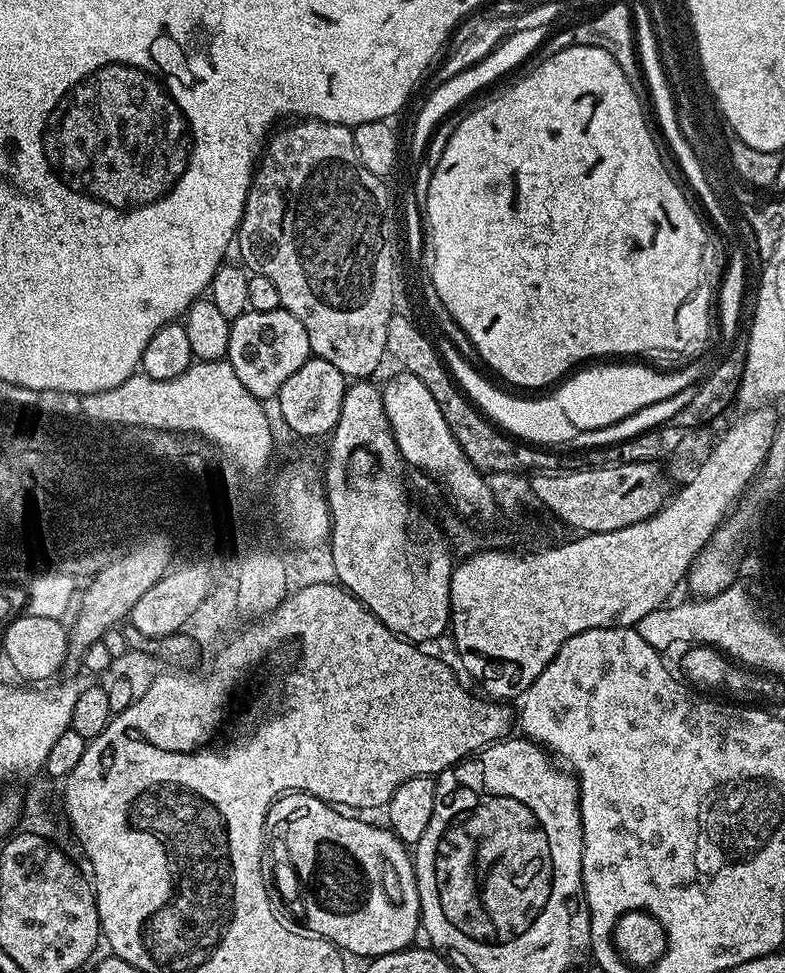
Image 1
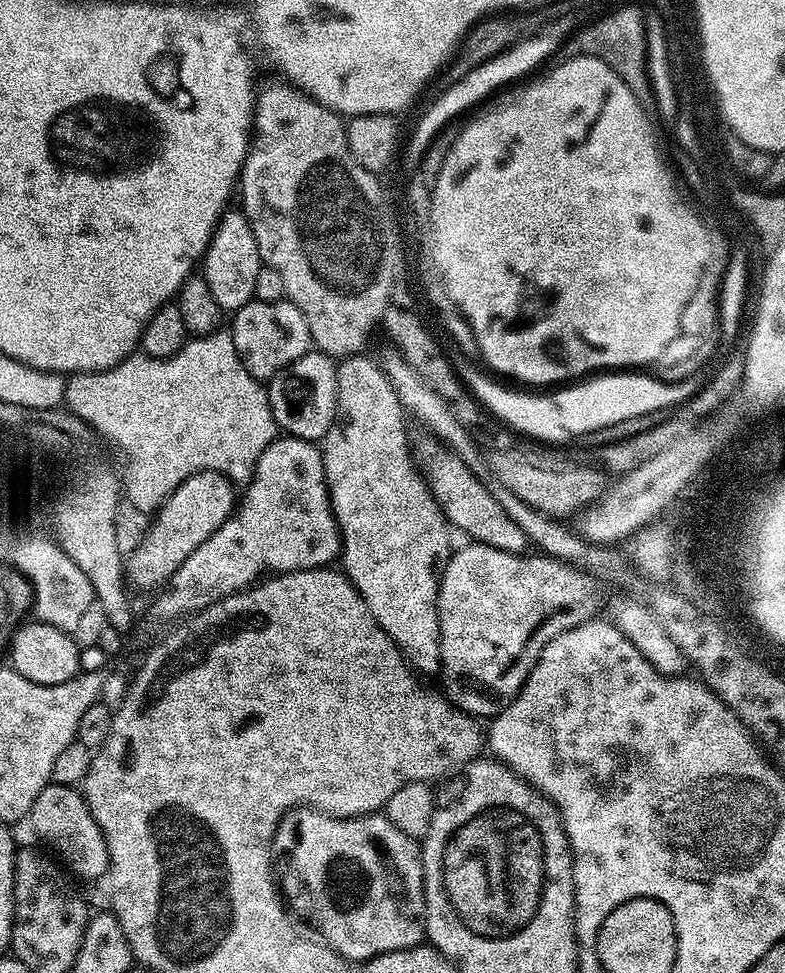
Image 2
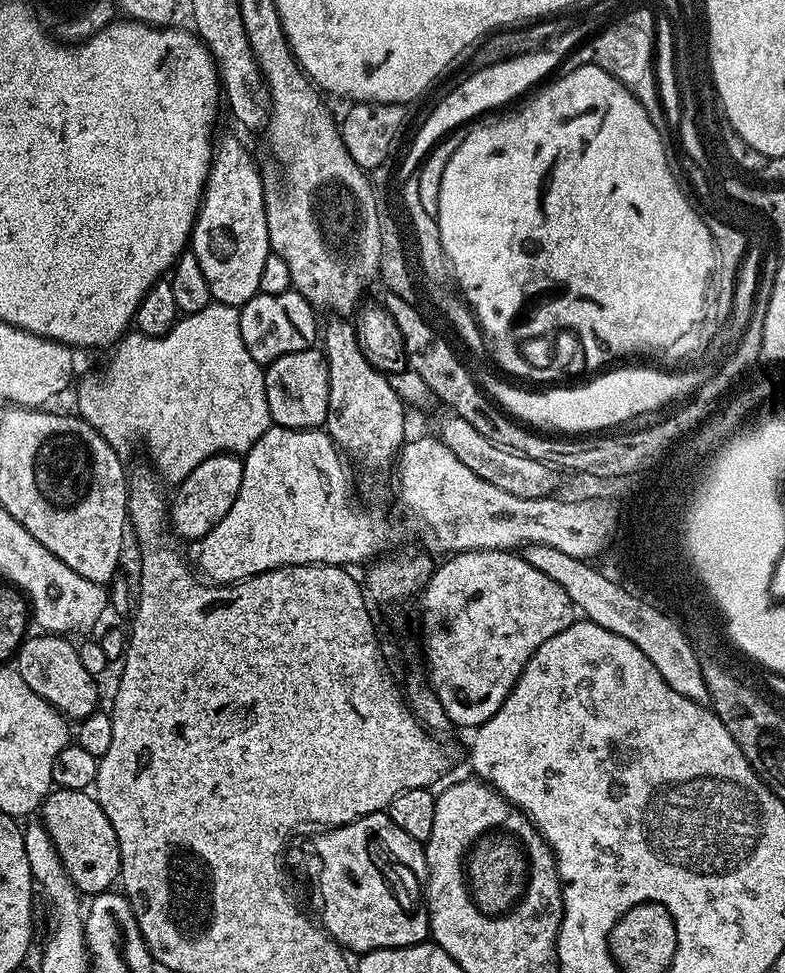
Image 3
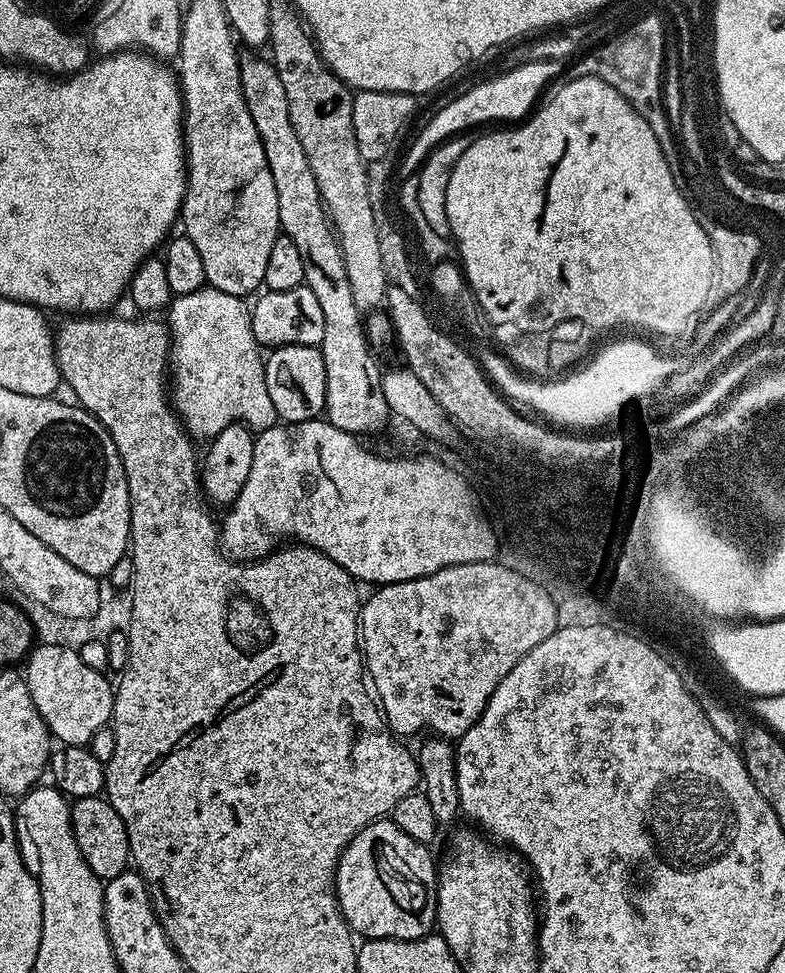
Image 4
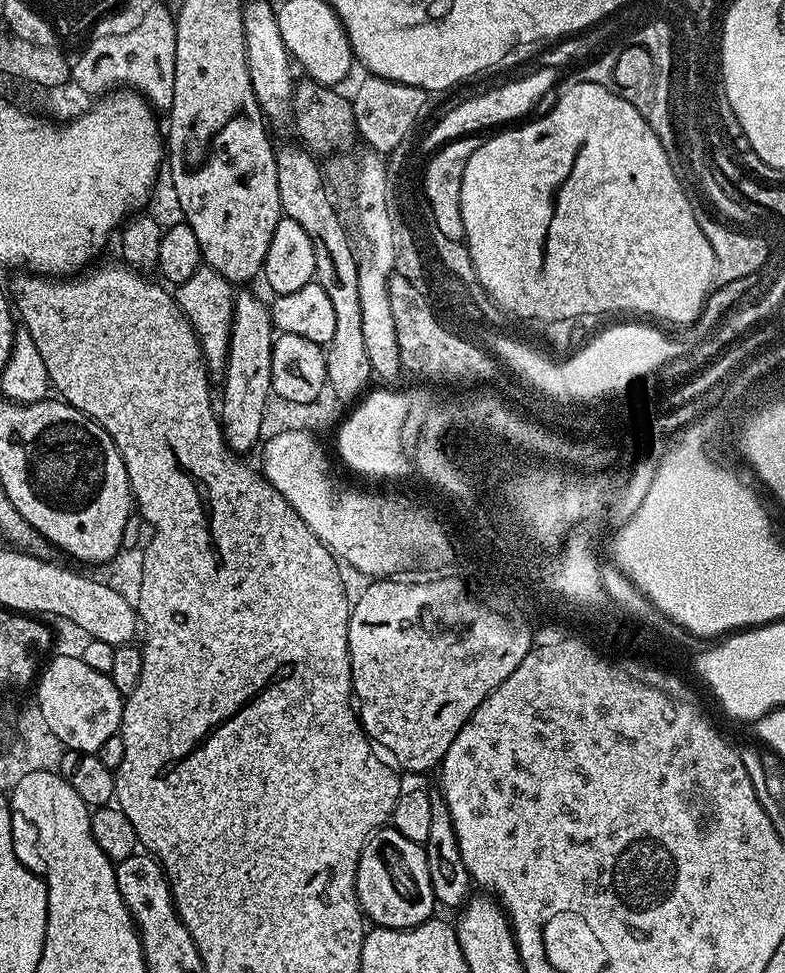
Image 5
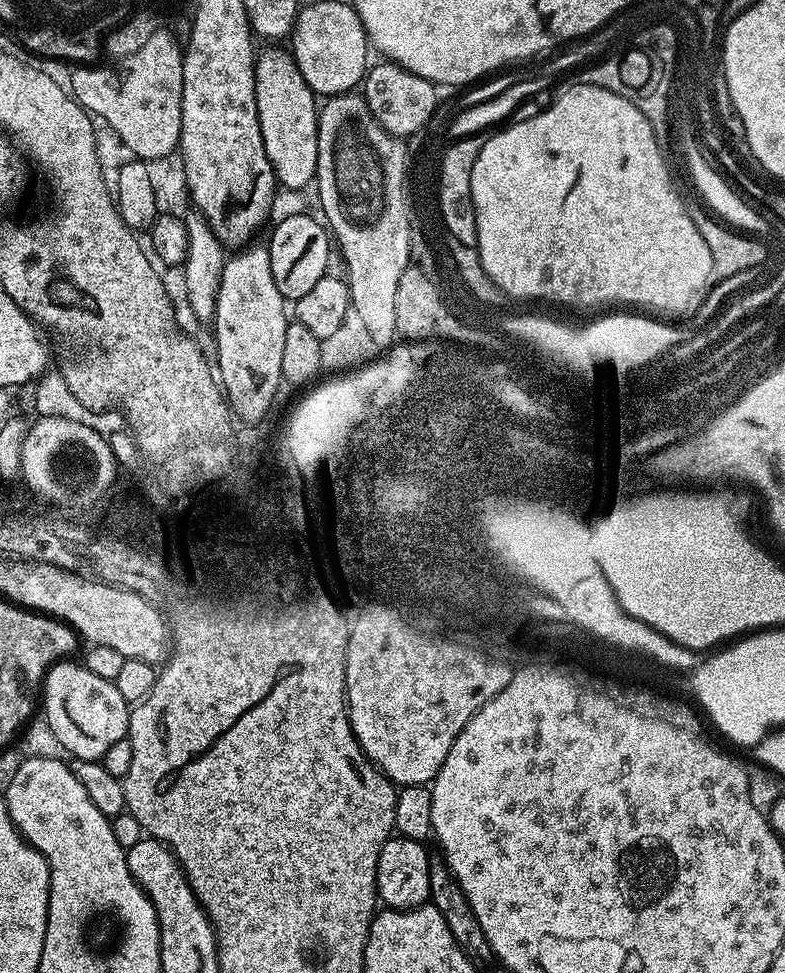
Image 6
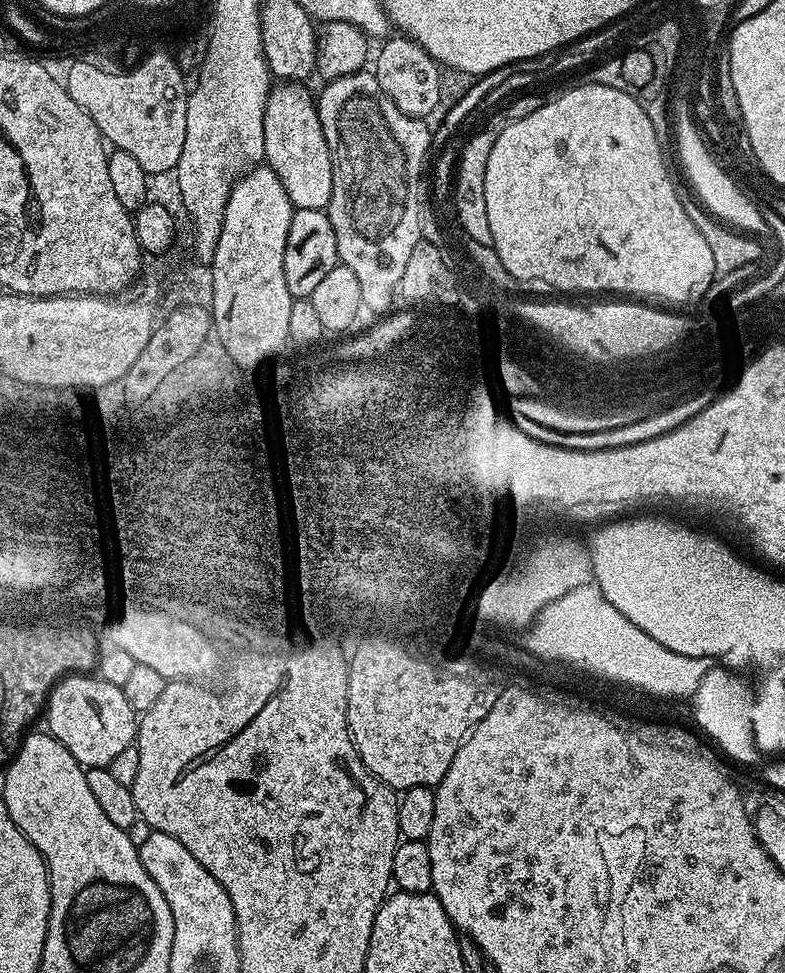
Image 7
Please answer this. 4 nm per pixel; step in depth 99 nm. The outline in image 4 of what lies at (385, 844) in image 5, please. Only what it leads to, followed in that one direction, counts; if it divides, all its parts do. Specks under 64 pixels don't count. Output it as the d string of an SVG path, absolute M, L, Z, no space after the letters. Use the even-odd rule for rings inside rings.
M381 818L372 824L367 824L357 836L344 847L344 853L340 856L340 861L336 867L336 901L340 907L340 913L344 916L344 921L352 929L357 937L364 940L417 940L429 935L436 924L436 878L438 875L438 864L430 853L429 845L419 844L410 834L402 834L398 826L391 818Z

